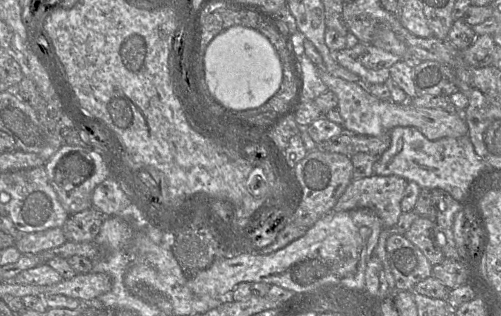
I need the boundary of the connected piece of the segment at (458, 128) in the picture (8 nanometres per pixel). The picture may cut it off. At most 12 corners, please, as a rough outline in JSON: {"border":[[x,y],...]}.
{"border":[[319,70],[338,98],[345,132],[375,137],[396,126],[431,141],[468,136],[463,112],[394,103],[361,82]]}

